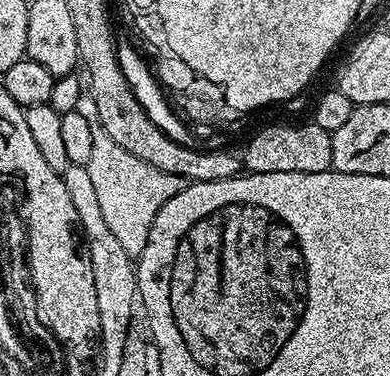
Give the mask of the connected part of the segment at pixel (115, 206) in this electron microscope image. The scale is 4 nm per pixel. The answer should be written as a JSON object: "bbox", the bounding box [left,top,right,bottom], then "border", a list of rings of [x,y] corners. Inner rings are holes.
{"bbox":[76,93,188,257],"border":[[[84,93],[76,101],[76,111],[80,117],[84,117],[84,121],[88,121],[92,133],[92,161],[88,161],[85,166],[92,177],[92,186],[96,188],[96,198],[100,200],[104,222],[108,224],[108,229],[112,229],[116,241],[120,241],[124,253],[137,257],[142,254],[144,245],[148,245],[148,233],[152,221],[156,221],[156,213],[160,213],[169,199],[186,188],[188,181],[184,177],[164,173],[140,161],[140,157],[132,157],[128,149],[120,149],[120,145],[116,145],[116,141],[104,133],[96,113],[96,101],[92,101],[90,94]]]}

